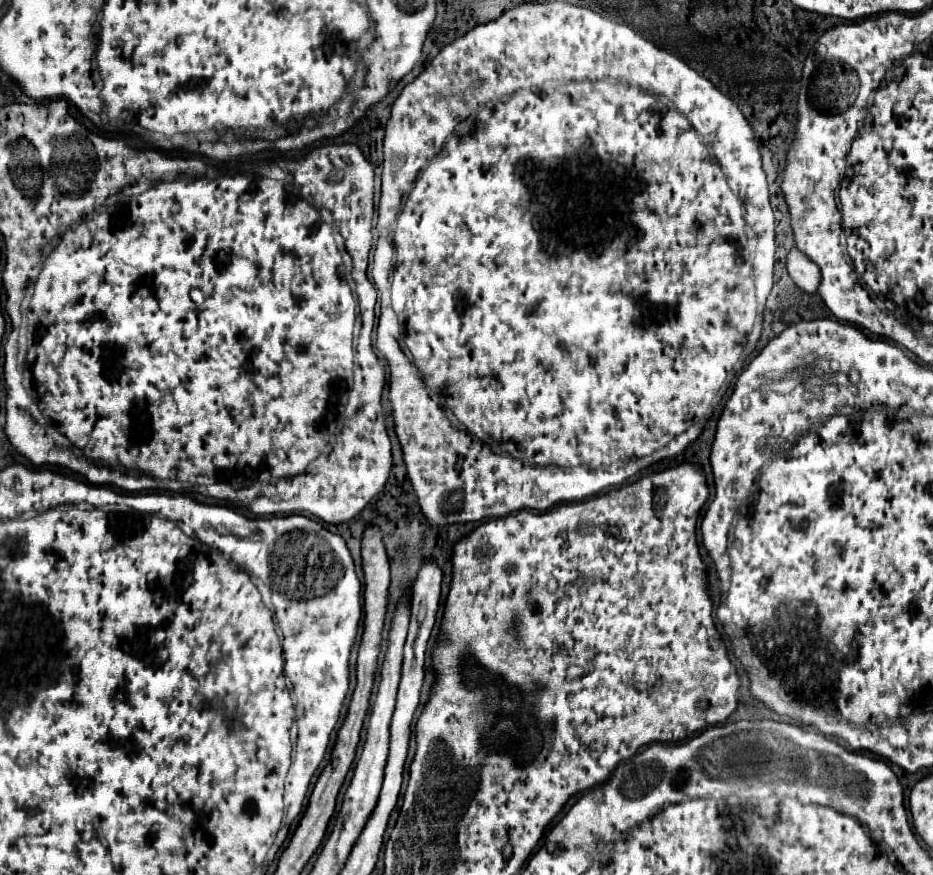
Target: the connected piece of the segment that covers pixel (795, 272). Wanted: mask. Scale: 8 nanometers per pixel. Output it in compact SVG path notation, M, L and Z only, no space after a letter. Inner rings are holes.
M793 249L787 255L787 271L791 275L791 279L795 281L795 285L799 289L803 289L809 295L817 293L819 287L819 267L801 251Z

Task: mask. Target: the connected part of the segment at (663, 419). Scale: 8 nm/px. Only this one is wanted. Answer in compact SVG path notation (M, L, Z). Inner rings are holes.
M555 1L555 2L550 2L550 3L538 3L538 4L536 4L536 3L523 3L523 4L521 4L521 5L519 5L519 7L515 7L515 9L511 9L511 11L507 11L507 13L503 13L503 15L501 15L501 17L499 17L499 19L497 19L497 21L489 21L489 23L485 23L485 25L477 25L477 27L475 27L475 29L473 29L473 31L469 31L469 33L467 33L467 35L463 35L463 37L459 37L459 39L455 39L455 41L453 41L453 43L449 43L449 45L447 45L447 47L445 47L445 49L441 49L441 51L439 51L439 55L437 55L437 57L435 57L435 59L433 59L433 61L431 61L431 63L429 63L429 65L427 65L427 67L425 67L425 71L423 71L423 73L421 73L421 75L419 75L419 77L417 77L417 79L413 79L413 81L411 81L411 83L409 83L409 85L407 85L407 87L405 87L405 89L403 89L403 91L401 91L401 95L399 95L399 97L397 97L397 101L395 101L395 103L393 103L393 109L391 109L391 119L389 119L389 121L387 121L387 127L385 127L385 139L383 139L383 143L385 143L385 145L383 145L383 159L385 159L385 161L383 161L383 175L381 175L381 177L383 177L383 189L381 189L381 203L379 203L379 225L377 225L377 227L379 227L379 229L381 229L381 233L383 233L383 235L381 235L381 237L379 237L379 243L377 243L377 249L375 249L375 263L373 263L373 271L371 271L371 275L373 275L373 281L375 281L375 287L377 287L377 289L379 289L379 291L381 291L381 317L379 317L379 327L377 327L377 349L379 349L379 355L381 355L381 357L383 357L383 359L385 359L385 361L387 361L387 363L389 363L389 373L391 373L391 391L389 391L389 399L391 399L391 407L393 407L393 421L395 421L395 431L397 431L397 437L399 437L399 443L401 443L401 449L403 449L403 457L405 457L405 465L407 465L407 475L409 475L409 479L411 479L411 483L413 483L413 489L415 489L415 493L417 493L417 499L419 499L419 507L421 507L421 511L423 511L423 515L425 515L425 517L427 517L427 521L429 521L429 523L431 523L431 525L449 525L449 523L467 523L467 521L481 521L481 519L485 519L485 517L505 517L505 515L511 515L511 513L517 513L517 511L523 511L523 509L535 509L535 511L547 511L547 509L551 509L551 507L555 507L555 505L561 505L561 503L569 503L569 501L583 501L583 499L587 499L587 497L593 497L593 495L597 495L597 493L599 493L599 491L603 491L603 489L607 489L607 487L617 487L617 485L623 485L623 483L625 483L625 481L627 481L627 479L629 479L629 477L631 477L631 475L635 475L635 473L637 473L637 471L639 471L639 469L645 469L645 467L649 467L649 465L651 465L651 463L657 463L657 461L665 461L665 460L668 460L668 459L671 459L671 458L675 458L675 457L677 457L677 456L679 456L679 455L680 455L680 454L682 454L682 453L683 453L683 452L684 452L684 450L685 450L685 449L686 449L686 448L687 448L687 447L688 447L688 445L689 445L689 444L690 444L690 443L691 443L691 442L692 442L692 441L694 441L694 440L695 440L695 439L696 439L696 438L697 438L697 437L698 437L698 436L699 436L699 434L700 434L700 432L701 432L701 428L700 428L700 427L689 427L689 425L693 425L693 423L697 423L697 421L701 421L701 420L703 420L703 419L704 419L704 418L706 418L706 417L708 417L708 416L709 416L709 415L710 415L710 414L711 414L711 412L712 412L712 411L713 411L713 407L715 407L715 406L714 406L714 404L715 404L715 403L719 403L719 400L721 400L721 399L722 399L722 398L723 398L723 396L724 396L724 394L725 394L725 392L724 392L724 391L723 391L723 390L721 390L721 389L722 389L722 387L723 387L723 386L725 386L725 385L726 385L726 384L727 384L727 383L728 383L728 382L729 382L729 381L730 381L730 379L731 379L731 377L732 377L732 374L731 374L731 372L732 372L732 371L734 371L734 372L735 372L735 371L737 371L737 369L736 369L736 368L738 368L738 362L739 362L739 364L741 364L741 365L742 365L742 366L743 366L743 363L742 363L742 361L744 361L744 360L745 360L745 359L746 359L746 358L747 358L747 357L748 357L748 356L749 356L749 354L750 354L750 353L749 353L749 352L752 352L752 351L753 351L753 350L754 350L754 349L755 349L755 347L756 347L756 343L757 343L757 341L758 341L758 340L759 340L759 338L760 338L760 335L761 335L761 331L762 331L762 322L763 322L763 317L762 317L762 313L763 313L763 311L764 311L764 309L765 309L765 299L767 299L767 298L768 298L768 296L769 296L769 293L771 293L771 287L773 287L773 267L775 267L775 217L773 217L773 209L771 209L771 205L769 205L769 191L767 191L767 183L765 183L765 173L763 173L763 167L761 167L761 153L759 153L759 147L757 147L757 141L755 141L755 135L753 135L753 129L751 129L751 125L749 125L749 123L747 123L747 119L745 119L745 117L743 117L743 113L741 113L741 111L739 111L739 107L737 107L737 105L735 105L735 103L733 103L733 101L731 101L731 99L729 99L729 97L725 97L725 95L723 95L723 93L721 93L721 91L717 91L717 89L715 89L715 87L713 87L713 83L711 83L711 81L707 81L707 79L705 79L705 77L701 77L701 75L699 75L699 73L697 73L697 71L693 71L693 69L691 69L691 67L689 67L689 65L685 65L685 63L683 63L683 61L681 61L681 59L677 59L677 57L675 57L675 55L671 55L671 53L667 53L667 51L663 51L663 49L657 49L657 47L655 47L655 45L653 45L653 43L651 43L651 41L647 41L647 39L643 39L643 37L639 37L639 35L637 35L637 33L635 33L635 31L633 31L633 29L631 29L631 27L627 27L627 25L619 25L619 23L615 23L615 21L609 21L609 19L605 19L605 17L601 17L601 15L599 15L599 13L595 13L595 11L591 11L591 9L585 9L585 7L575 7L575 5L569 5L569 3L565 3L565 2L561 2L561 1ZM527 77L529 77L529 87L523 87L523 81L525 81L525 79L527 79ZM631 85L639 85L639 87L643 87L643 89L647 89L647 91L651 91L651 93L656 93L656 98L657 98L657 99L658 99L658 101L657 101L657 99L655 99L655 97L651 97L651 95L647 95L647 93L645 93L645 91L643 91L643 89L637 89L637 87L631 87ZM395 219L397 219L397 231L395 231L395 239L393 239L393 243L395 243L395 251L393 251L393 243L391 243L391 235L393 235L393 227L395 227ZM395 313L397 313L397 315L399 315L399 317L401 317L401 323L403 323L403 327L405 327L405 343L407 343L407 347L409 347L409 351L411 351L411 353L413 353L413 363L415 363L415 365L417 365L417 367L419 367L419 369L417 369L417 367L415 367L415 365L413 365L413 363L411 363L411 359L409 359L409 357L407 357L407 355L405 355L405 351L403 351L403 347L401 347L401 343L399 343L399 339L397 339L397 337L395 337L395 335L393 335L393 333L397 333L397 315L395 315ZM427 387L429 387L429 391L431 391L431 395L433 395L433 397L435 397L435 399L437 399L437 401L439 401L439 405L441 405L441 407L445 407L445 409L449 409L449 411L451 411L451 413L453 413L453 415L455 415L455 419L457 419L457 421L459 421L459 423L461 423L461 425L463 425L463 427L465 427L465 429L467 429L467 431L469 431L469 433L471 433L471 435L467 435L467 431L463 431L463 429L457 429L457 427L455 427L455 425L453 425L453 423L447 423L447 415L445 415L445 411L443 411L443 409L441 409L441 407L439 407L439 405L437 405L437 403L435 403L435 401L433 401L433 399L431 399L431 397L429 397L429 393L427 393ZM653 451L655 451L655 453L659 453L659 459L653 459L653 457L651 457L651 453L653 453Z

